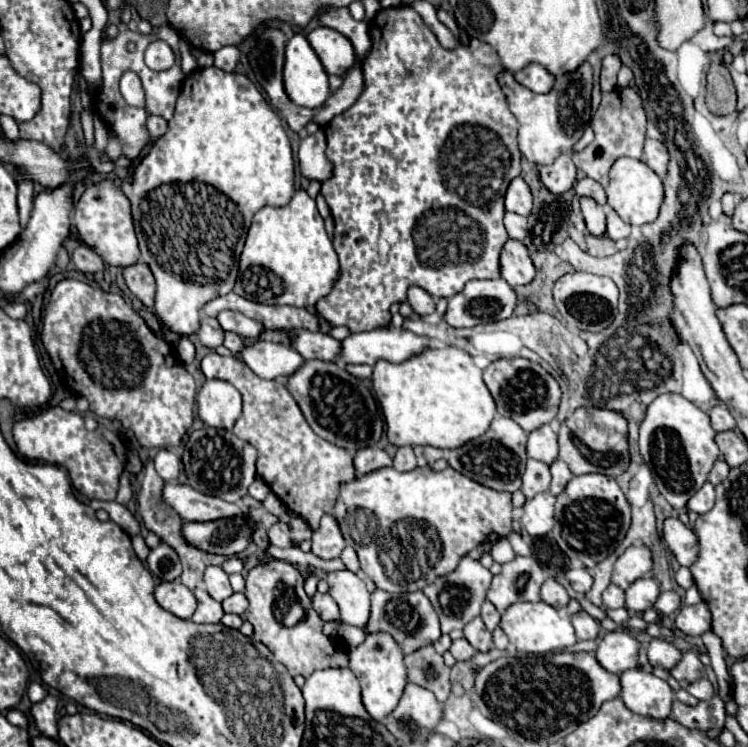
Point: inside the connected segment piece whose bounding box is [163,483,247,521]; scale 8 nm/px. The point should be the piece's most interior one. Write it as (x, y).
(189, 504)

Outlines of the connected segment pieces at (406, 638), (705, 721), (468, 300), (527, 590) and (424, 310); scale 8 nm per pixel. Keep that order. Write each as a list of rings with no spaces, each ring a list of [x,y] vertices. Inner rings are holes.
[[[375,589],[371,593],[371,617],[363,629],[367,635],[369,633],[389,633],[397,645],[401,647],[401,651],[405,655],[425,647],[425,645],[431,645],[439,635],[439,619],[437,619],[437,613],[433,611],[433,607],[429,605],[429,599],[421,593],[421,591],[415,591],[415,593],[387,593],[387,591],[381,591],[381,589]]]
[[[719,695],[699,701],[695,707],[689,707],[681,701],[673,701],[673,719],[689,729],[721,729],[725,725],[725,703]]]
[[[503,279],[469,281],[463,291],[447,299],[443,321],[451,327],[473,327],[513,315],[517,295]]]
[[[515,555],[513,561],[501,565],[501,573],[493,575],[487,599],[503,613],[511,603],[517,601],[539,601],[539,589],[545,581],[545,573],[537,559]]]
[[[413,285],[407,291],[407,303],[413,307],[417,315],[429,315],[435,311],[435,299],[421,287]]]

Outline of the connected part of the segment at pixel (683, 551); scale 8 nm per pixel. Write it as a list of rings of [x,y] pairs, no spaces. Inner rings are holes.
[[[667,517],[663,521],[663,541],[673,551],[679,565],[689,567],[697,559],[697,537],[677,517]]]

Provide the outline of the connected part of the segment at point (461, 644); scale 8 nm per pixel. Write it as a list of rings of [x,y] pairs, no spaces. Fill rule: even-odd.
[[[457,639],[451,643],[451,655],[457,659],[457,661],[465,661],[465,659],[471,659],[477,651],[469,645],[467,639]]]

